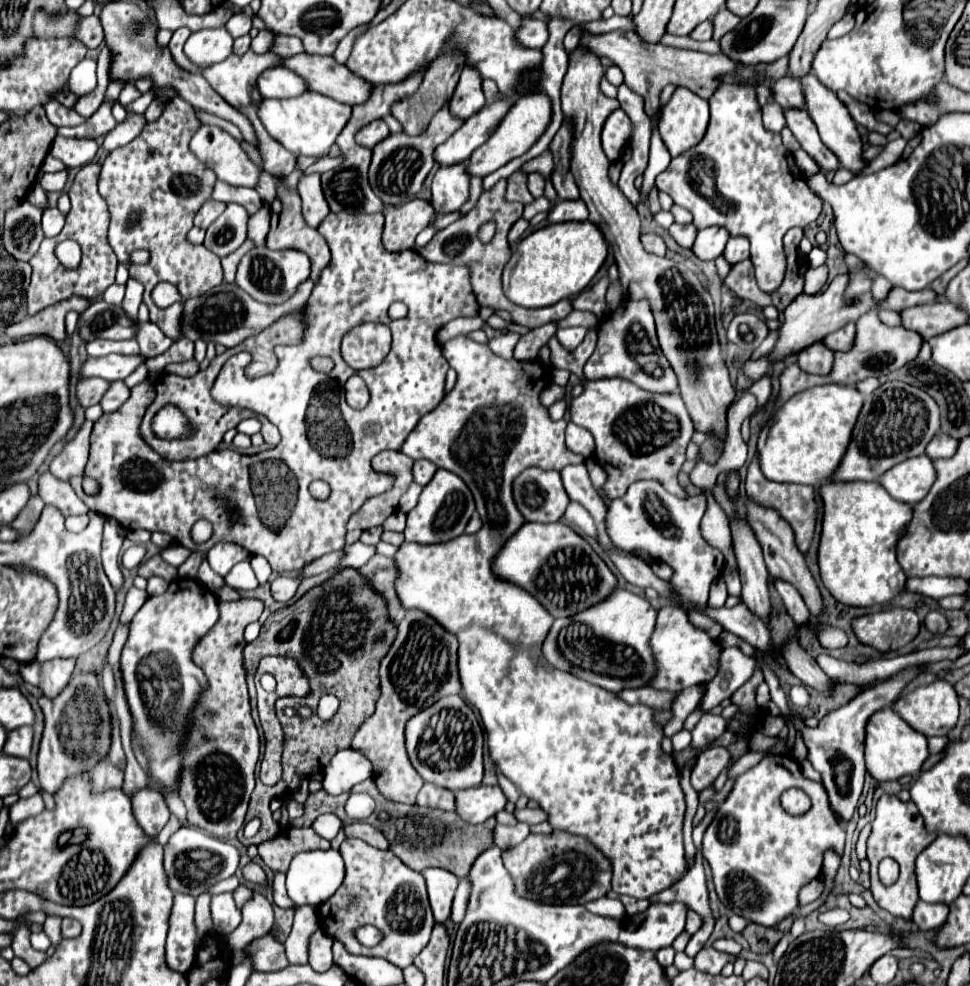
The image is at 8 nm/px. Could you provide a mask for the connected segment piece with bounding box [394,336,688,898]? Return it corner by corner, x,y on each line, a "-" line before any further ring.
466,336
444,342
442,352
450,368
458,374
456,386
418,422
406,438
402,452
412,460
428,458
438,468
458,474
472,490
476,510
486,524
476,534
462,534
440,546
404,542
394,556
398,566
396,592
406,608
424,610
458,636
462,696
480,712
488,750
496,768
516,784
524,796
538,802
548,814
548,822
554,830
588,838
588,842
610,860
612,890
616,894
650,898
680,882
688,872
682,846
686,798
672,754
666,754
660,748
664,736
662,726
656,722
652,708
630,706
610,690
592,686
574,674
548,666
548,662
544,662
542,642
548,636
554,618
540,602
536,602
536,598
532,598
532,594
492,572
494,556
524,524
512,498
514,478
532,466
562,470
568,464
582,464
584,458
572,454
564,444
566,420
552,422
548,410
538,400
538,394
550,384
550,370
538,360
502,360
488,346

